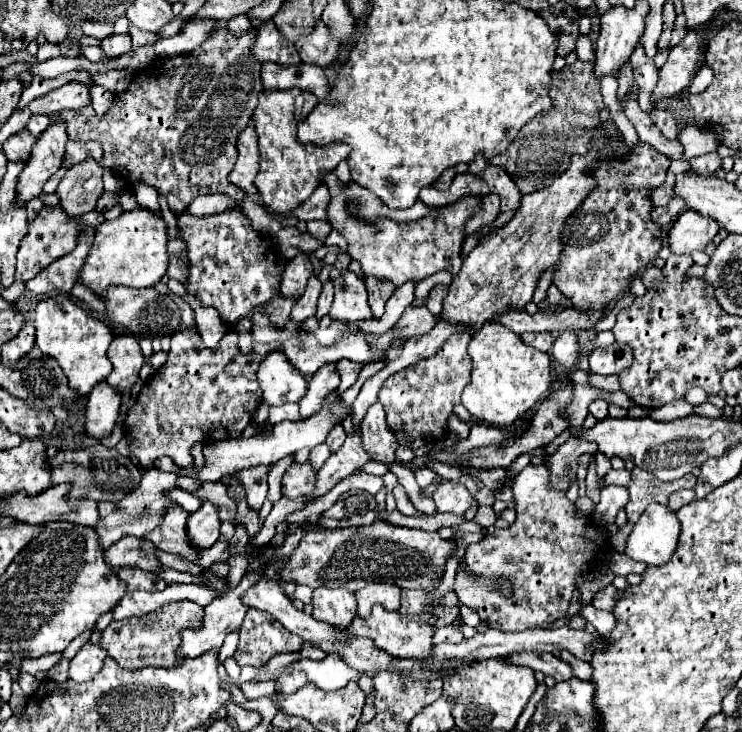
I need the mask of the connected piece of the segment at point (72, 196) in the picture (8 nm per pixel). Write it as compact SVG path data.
M87 158L67 170L57 186L61 206L71 216L81 216L95 210L97 198L103 192L103 168L93 158Z

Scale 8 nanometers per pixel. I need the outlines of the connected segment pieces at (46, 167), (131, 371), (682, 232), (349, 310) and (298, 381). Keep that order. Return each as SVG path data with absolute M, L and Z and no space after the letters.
M51 124L35 142L31 160L17 178L17 196L21 202L29 202L33 196L43 192L43 184L61 168L65 152L65 124Z
M125 330L119 332L109 346L109 360L113 364L113 372L107 376L107 384L117 388L119 392L131 390L145 362L137 338L133 338L133 334Z
M687 210L679 216L667 234L669 248L673 254L693 254L703 252L709 242L713 242L719 224L713 218L705 218L695 210Z
M345 272L333 280L335 300L329 310L333 320L343 322L357 322L373 318L373 312L367 304L367 290L365 284L355 276L355 272Z
M277 350L269 352L261 362L257 380L263 388L263 400L271 406L299 402L307 390L307 380Z

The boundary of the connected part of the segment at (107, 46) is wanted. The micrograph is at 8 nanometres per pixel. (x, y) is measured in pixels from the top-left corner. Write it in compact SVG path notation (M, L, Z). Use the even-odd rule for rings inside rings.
M113 34L105 40L101 40L101 50L109 58L123 56L125 52L131 50L131 36L129 34Z

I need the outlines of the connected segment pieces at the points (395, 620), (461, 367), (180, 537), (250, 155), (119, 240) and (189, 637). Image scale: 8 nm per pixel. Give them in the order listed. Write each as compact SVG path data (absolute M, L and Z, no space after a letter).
M373 606L369 618L359 618L359 616L353 618L353 622L349 624L349 628L345 628L345 632L351 632L353 636L361 636L361 638L371 638L379 650L385 650L393 658L429 658L433 650L431 646L431 638L435 632L433 624L435 624L435 616L431 614L411 616L401 612L389 612L381 606Z
M457 332L453 334L441 350L397 374L393 374L379 392L379 402L385 408L387 424L391 430L403 430L407 438L397 440L401 446L409 446L417 438L439 438L447 428L447 416L453 412L453 406L459 402L463 388L471 378L471 358L467 354L467 344L471 334Z
M173 504L173 506L169 506L169 510L165 510L165 518L161 520L161 524L143 538L153 542L153 546L157 550L177 554L177 556L183 556L183 558L195 562L199 556L189 546L189 540L187 540L187 530L185 530L187 518L189 518L189 514L181 506Z
M253 124L241 132L237 150L239 150L239 158L235 162L233 172L229 174L229 182L233 186L239 186L245 194L255 194L257 188L253 186L253 180L259 168L259 150L257 150L257 134Z
M135 208L123 212L117 220L103 222L95 228L93 246L85 258L79 282L105 300L109 286L131 286L131 288L153 288L167 272L167 226L161 216Z
M259 574L245 576L237 588L233 588L231 592L227 592L221 598L215 598L209 606L205 606L205 616L203 616L201 628L185 628L185 630L181 630L181 644L177 646L177 656L179 658L197 658L197 656L201 656L201 654L209 650L219 650L226 636L230 632L239 630L241 622L245 618L245 612L247 612L247 606L241 604L241 594L247 588L251 588L253 582L257 582L257 580L259 580Z

